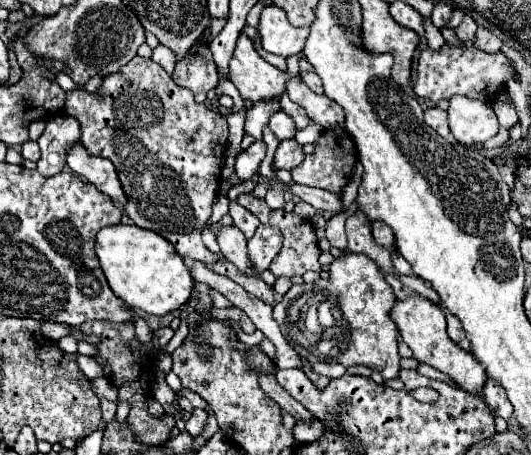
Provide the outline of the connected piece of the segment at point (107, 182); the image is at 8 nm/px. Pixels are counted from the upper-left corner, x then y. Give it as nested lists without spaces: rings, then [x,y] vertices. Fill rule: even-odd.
[[[76,142],[68,150],[66,164],[70,166],[70,170],[76,176],[80,176],[82,180],[94,184],[102,194],[110,196],[116,206],[124,206],[126,204],[126,196],[122,192],[116,168],[112,166],[110,160],[100,158],[100,156],[90,156],[86,152],[86,148],[80,142]]]

